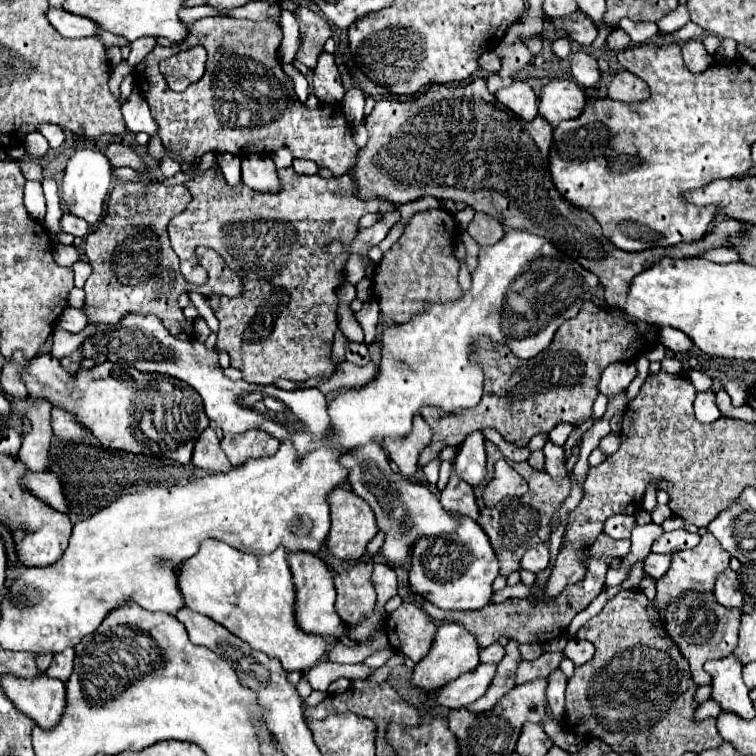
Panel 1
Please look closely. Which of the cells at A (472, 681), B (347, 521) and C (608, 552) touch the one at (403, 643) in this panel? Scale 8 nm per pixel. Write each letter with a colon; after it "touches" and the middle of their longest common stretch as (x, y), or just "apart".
A: apart
B: apart
C: touches (430, 615)

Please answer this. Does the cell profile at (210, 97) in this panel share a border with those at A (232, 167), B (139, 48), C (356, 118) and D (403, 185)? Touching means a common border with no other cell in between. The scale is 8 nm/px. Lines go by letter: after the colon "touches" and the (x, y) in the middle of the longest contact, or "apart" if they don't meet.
A: touches (229, 153)
B: touches (144, 57)
C: touches (345, 117)
D: touches (355, 161)

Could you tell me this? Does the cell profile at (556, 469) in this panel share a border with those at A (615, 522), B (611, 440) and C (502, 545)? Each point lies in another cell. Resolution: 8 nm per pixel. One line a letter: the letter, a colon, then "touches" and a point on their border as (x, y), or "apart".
A: apart
B: apart
C: touches (554, 477)

